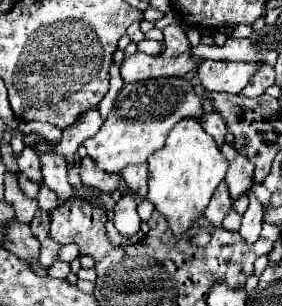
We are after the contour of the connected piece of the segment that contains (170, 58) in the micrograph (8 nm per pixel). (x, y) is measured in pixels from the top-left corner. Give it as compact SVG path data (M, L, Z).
M182 24L166 26L164 42L166 42L166 50L158 56L148 56L142 52L126 56L120 66L122 80L124 82L140 82L140 80L148 80L148 78L186 76L188 72L198 68L198 64L192 66L192 60L188 60L190 42L184 34Z

